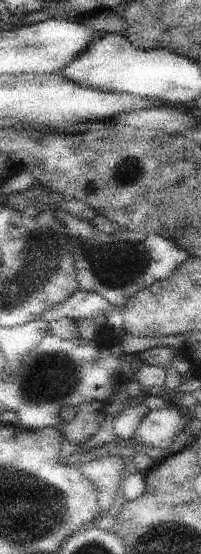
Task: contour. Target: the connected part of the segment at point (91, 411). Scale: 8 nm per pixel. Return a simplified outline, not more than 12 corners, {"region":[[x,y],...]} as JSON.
{"region":[[101,402],[81,404],[75,418],[59,426],[63,438],[80,446],[100,430]]}

